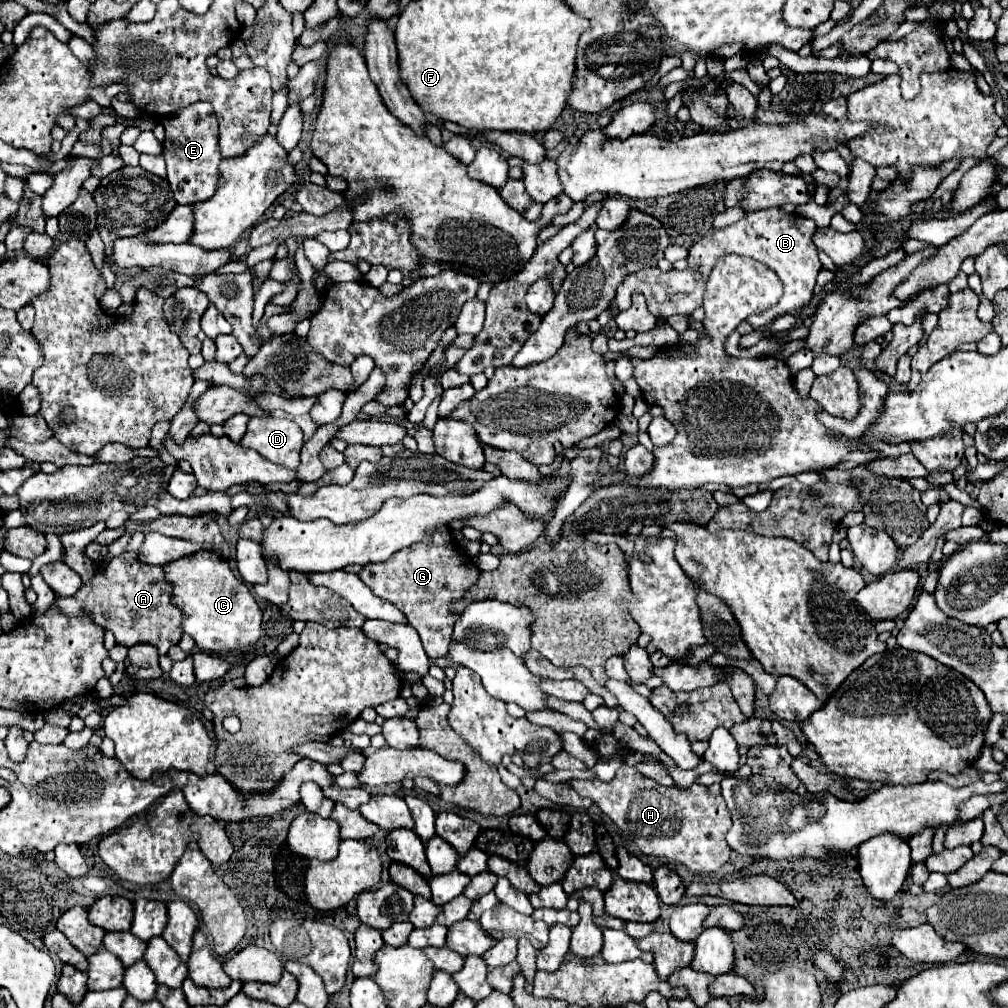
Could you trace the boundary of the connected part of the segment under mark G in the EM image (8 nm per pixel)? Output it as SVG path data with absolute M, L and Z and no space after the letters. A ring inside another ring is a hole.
M441 527L441 531L433 531L425 543L413 543L413 547L391 555L385 563L365 565L359 573L363 583L373 589L373 593L403 611L409 623L421 635L425 653L429 657L445 657L447 647L451 643L453 623L457 615L451 613L453 603L465 599L467 591L477 583L481 571L477 569L473 559L467 559L465 551L453 539L451 529Z

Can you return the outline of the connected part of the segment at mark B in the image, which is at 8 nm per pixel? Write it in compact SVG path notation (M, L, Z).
M777 207L765 209L765 211L751 211L745 215L745 219L741 219L729 227L709 229L705 233L705 237L701 237L689 249L687 269L683 269L683 271L671 269L667 273L659 271L659 267L641 269L627 275L624 279L625 285L633 287L631 289L633 293L638 291L645 295L649 311L657 319L669 319L673 315L691 315L697 307L701 307L703 287L705 287L707 277L709 277L713 265L717 263L717 259L723 255L729 255L729 253L747 255L747 257L753 257L753 259L765 263L767 267L771 267L785 283L785 293L783 293L779 305L775 305L773 309L769 309L765 313L759 313L759 315L753 315L747 319L755 329L759 329L759 327L769 325L773 319L777 319L785 313L799 311L813 297L815 279L817 279L817 273L821 271L817 247L811 241L815 229L817 229L815 221L805 219L801 215L789 215Z

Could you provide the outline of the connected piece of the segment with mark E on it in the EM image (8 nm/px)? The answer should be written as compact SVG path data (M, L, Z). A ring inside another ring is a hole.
M193 103L181 109L177 115L167 115L161 119L165 125L167 137L163 141L163 157L167 163L167 181L173 191L173 197L179 205L191 205L197 201L207 201L217 191L219 183L219 133L217 117L211 103Z

